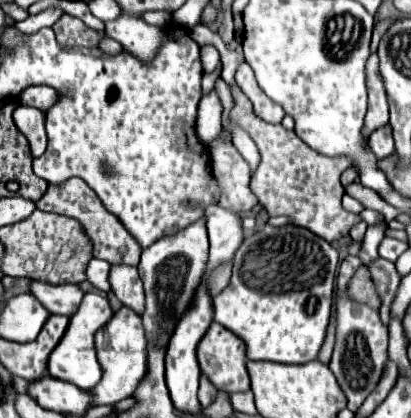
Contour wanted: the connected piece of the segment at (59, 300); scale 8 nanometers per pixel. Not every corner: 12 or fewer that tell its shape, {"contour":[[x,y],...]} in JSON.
{"contour":[[33,282],[51,314],[73,316],[85,296],[79,284]]}

